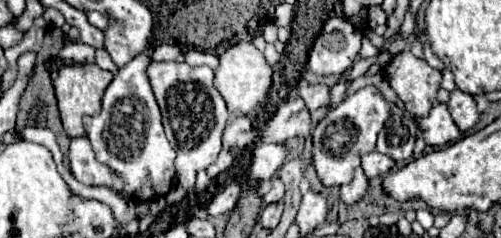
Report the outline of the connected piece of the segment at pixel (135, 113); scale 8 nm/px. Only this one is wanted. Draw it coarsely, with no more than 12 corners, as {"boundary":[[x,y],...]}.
{"boundary":[[144,53],[118,69],[100,115],[84,117],[118,195],[164,197],[176,151]]}

